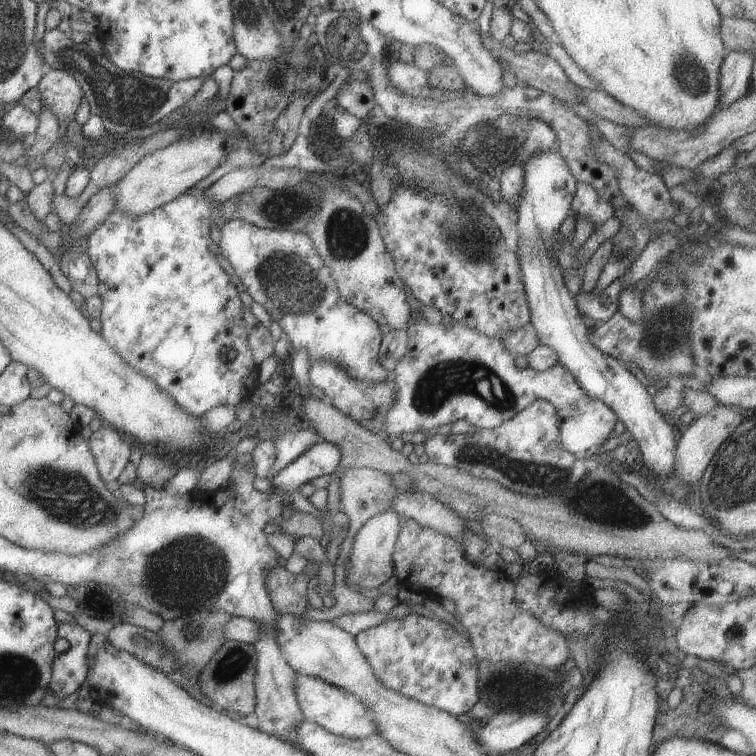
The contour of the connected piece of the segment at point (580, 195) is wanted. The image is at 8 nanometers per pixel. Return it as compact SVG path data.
M577 182L575 184L575 194L573 194L573 202L571 202L571 210L575 212L575 218L579 214L589 216L589 220L593 220L595 226L601 226L605 220L615 216L613 206L603 200L593 186L589 186L587 182Z

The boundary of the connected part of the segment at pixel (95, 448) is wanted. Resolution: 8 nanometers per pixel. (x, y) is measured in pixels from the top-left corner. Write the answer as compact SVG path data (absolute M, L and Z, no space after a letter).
M101 424L99 430L91 432L89 436L89 450L95 458L97 470L101 474L101 478L105 480L105 484L109 480L117 480L119 474L123 472L125 464L129 462L129 452L133 450L131 444L127 442L127 438L121 438L121 432L115 430L109 424Z

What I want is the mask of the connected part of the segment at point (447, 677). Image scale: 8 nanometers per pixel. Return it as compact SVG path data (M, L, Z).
M409 612L403 618L389 618L375 628L367 628L367 630L359 632L355 636L355 640L357 640L361 654L367 658L367 662L371 664L375 676L383 682L383 686L403 694L405 698L417 700L431 708L439 708L443 712L449 712L455 718L459 714L467 712L479 700L479 684L477 684L479 660L475 658L473 644L469 638L459 634L445 620L425 618L425 616Z

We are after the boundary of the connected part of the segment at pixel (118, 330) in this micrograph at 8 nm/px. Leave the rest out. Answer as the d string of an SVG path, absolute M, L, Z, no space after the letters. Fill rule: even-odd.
M189 192L189 194L181 194L179 198L171 200L169 204L163 204L159 208L155 208L153 212L145 214L143 218L127 218L121 212L113 212L113 216L109 220L105 220L87 240L89 240L89 248L87 254L91 258L91 264L97 272L99 278L99 288L97 288L97 296L101 296L103 300L103 308L101 308L101 336L105 338L105 342L121 356L121 360L125 360L131 368L135 368L137 372L141 372L145 378L153 380L155 386L165 392L167 396L171 396L171 400L189 416L199 418L205 412L209 412L211 408L217 406L237 406L245 400L251 400L251 396L255 394L255 390L259 388L257 384L257 376L259 376L259 366L253 360L253 352L247 344L247 332L245 332L245 322L241 318L241 310L243 304L237 296L237 286L235 286L235 278L231 278L229 274L225 274L219 264L215 262L215 254L209 252L209 226L215 222L217 226L223 222L219 220L219 206L217 202L209 202L207 196L203 192Z

